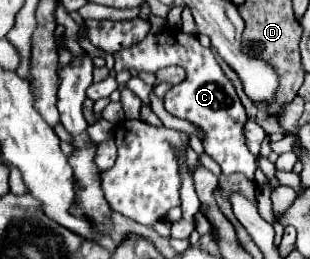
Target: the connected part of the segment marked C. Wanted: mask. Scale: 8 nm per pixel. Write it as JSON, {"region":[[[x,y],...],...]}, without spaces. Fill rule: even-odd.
{"region":[[[163,29],[159,33],[149,33],[141,43],[127,47],[125,51],[113,53],[113,57],[115,57],[115,71],[127,69],[127,71],[155,73],[165,65],[181,65],[187,77],[185,81],[181,81],[179,85],[173,85],[167,91],[163,99],[165,109],[171,115],[187,119],[205,131],[205,137],[207,137],[203,141],[205,153],[219,163],[219,167],[223,169],[223,175],[243,173],[247,179],[253,181],[253,173],[257,169],[257,157],[251,155],[251,151],[245,147],[243,127],[249,119],[247,111],[241,105],[231,79],[223,73],[211,49],[199,43],[197,35],[183,33],[181,29]]]}

